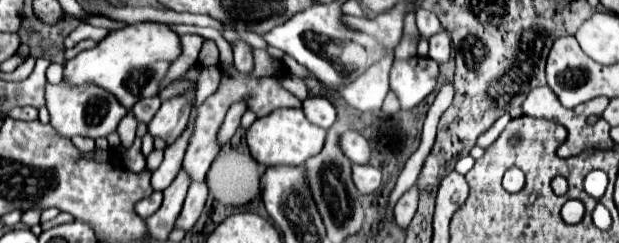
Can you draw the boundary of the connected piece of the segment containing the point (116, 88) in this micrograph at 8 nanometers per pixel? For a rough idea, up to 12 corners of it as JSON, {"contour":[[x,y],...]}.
{"contour":[[163,23],[109,33],[65,63],[63,81],[93,83],[127,109],[136,138],[133,105],[157,95],[181,53]]}

